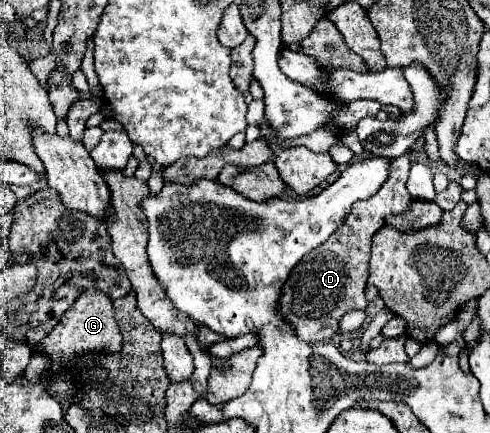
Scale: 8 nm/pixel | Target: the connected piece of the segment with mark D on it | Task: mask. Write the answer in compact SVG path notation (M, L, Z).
M410 151L392 161L390 177L380 191L364 201L356 201L346 223L330 235L320 247L306 253L290 273L290 279L282 287L278 299L278 313L288 319L294 333L306 343L330 341L338 333L338 323L346 311L366 309L368 301L364 295L368 279L368 259L372 235L384 225L386 215L404 213L410 207L410 193L406 191L406 179L410 171Z

